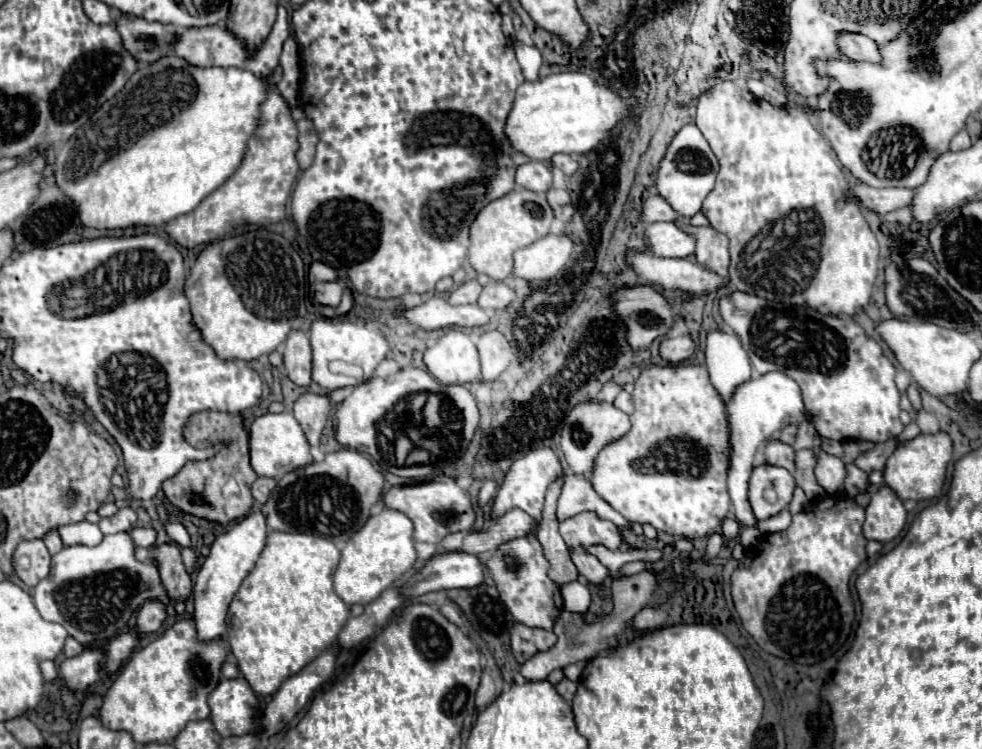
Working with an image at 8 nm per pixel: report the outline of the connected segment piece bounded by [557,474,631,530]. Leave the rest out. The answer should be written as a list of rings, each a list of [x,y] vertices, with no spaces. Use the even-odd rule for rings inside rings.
[[[567,474],[567,482],[565,482],[559,502],[557,502],[557,520],[563,522],[585,510],[597,512],[601,518],[611,520],[613,524],[631,530],[631,524],[627,524],[627,520],[619,512],[615,512],[601,496],[597,496],[597,492],[593,490],[587,476]]]

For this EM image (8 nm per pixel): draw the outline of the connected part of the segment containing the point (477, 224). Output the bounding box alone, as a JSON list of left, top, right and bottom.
[469,188,553,280]

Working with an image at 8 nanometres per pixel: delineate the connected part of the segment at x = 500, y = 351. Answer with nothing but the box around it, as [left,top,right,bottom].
[477,330,515,380]

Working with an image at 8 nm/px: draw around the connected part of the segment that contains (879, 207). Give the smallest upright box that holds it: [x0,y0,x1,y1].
[849,184,915,214]

